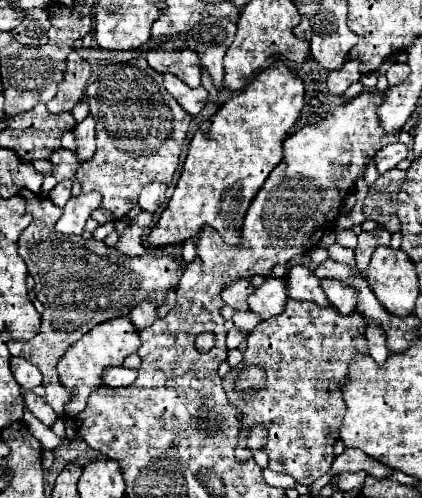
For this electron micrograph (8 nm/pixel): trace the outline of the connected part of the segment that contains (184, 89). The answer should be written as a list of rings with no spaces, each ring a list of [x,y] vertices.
[[[163,75],[163,85],[165,89],[175,97],[175,101],[191,115],[195,117],[207,103],[207,91],[205,87],[197,87],[197,89],[191,89],[187,85],[183,85],[183,81],[179,81],[177,77],[173,75]]]

